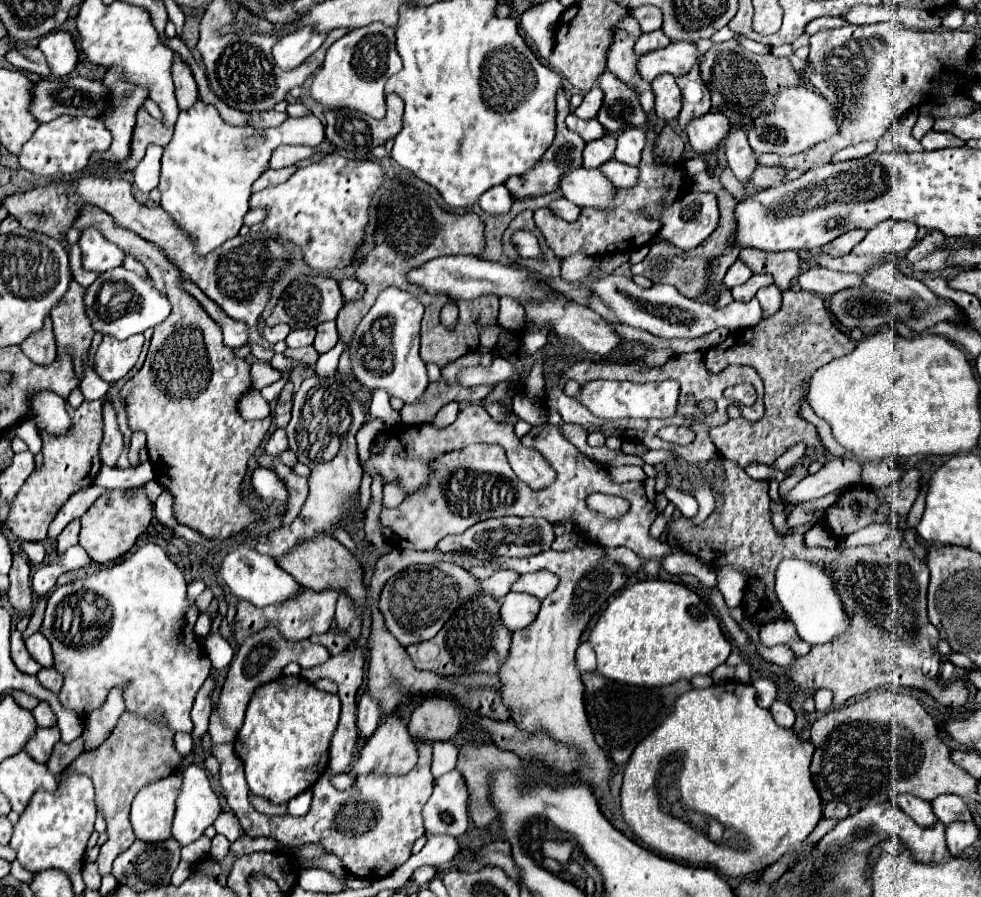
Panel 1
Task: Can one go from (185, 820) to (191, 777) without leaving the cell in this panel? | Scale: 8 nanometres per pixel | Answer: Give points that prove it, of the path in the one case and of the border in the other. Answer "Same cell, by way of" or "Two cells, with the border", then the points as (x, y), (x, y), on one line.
Same cell, by way of (189, 799)

